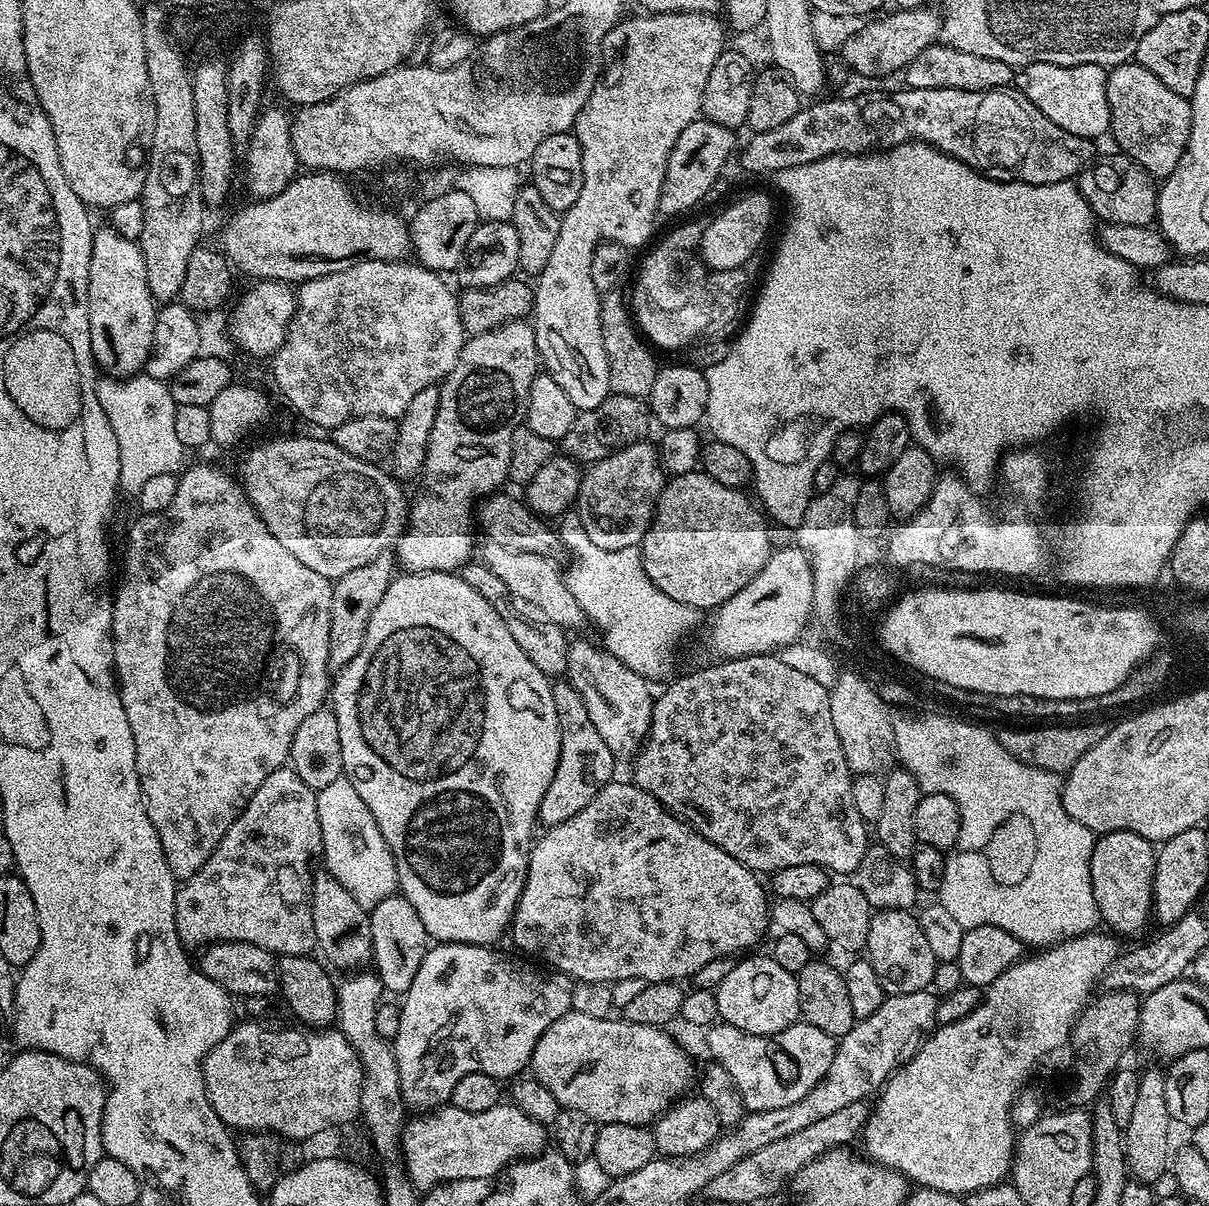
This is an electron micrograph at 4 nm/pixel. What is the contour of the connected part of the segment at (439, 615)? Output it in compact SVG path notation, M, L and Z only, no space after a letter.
M451 572L397 575L374 610L372 620L405 620L405 624L381 639L380 648L374 654L365 676L364 689L359 697L361 728L368 747L375 755L367 767L376 776L369 780L353 779L352 785L374 814L374 822L378 822L378 830L382 830L382 838L396 860L399 891L408 899L410 906L418 910L418 918L422 918L422 926L426 926L429 937L433 941L449 944L495 945L495 940L503 932L505 935L511 925L516 903L524 892L524 883L528 880L528 854L534 843L532 827L538 824L540 803L559 762L559 724L549 677L540 673L534 662L523 653L506 620L494 606L478 590Z

